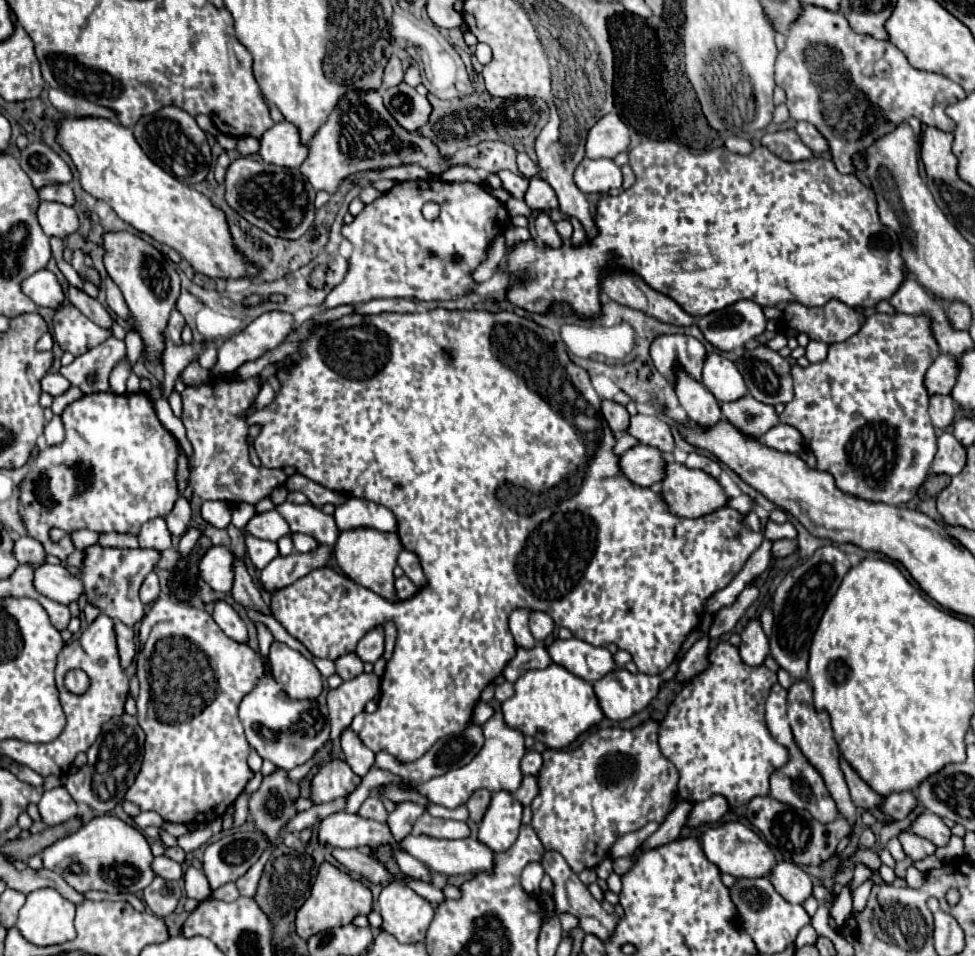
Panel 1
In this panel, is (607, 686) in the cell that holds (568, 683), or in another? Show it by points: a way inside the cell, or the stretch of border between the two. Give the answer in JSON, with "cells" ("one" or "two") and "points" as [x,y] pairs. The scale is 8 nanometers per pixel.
{"cells":"two","points":[[592,683],[593,690],[595,691],[596,697],[598,698],[598,703],[601,707],[601,710],[603,711],[604,717]]}

